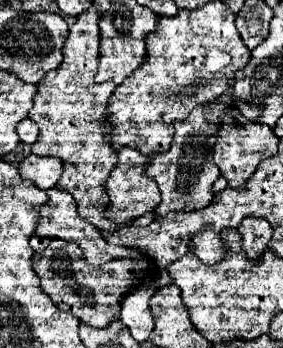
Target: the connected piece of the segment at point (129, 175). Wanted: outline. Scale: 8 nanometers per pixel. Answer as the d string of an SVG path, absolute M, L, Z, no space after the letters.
M122 148L118 152L118 166L110 172L108 186L106 186L108 196L110 196L106 216L108 216L108 220L114 220L114 224L118 224L118 226L128 224L130 220L144 216L146 212L152 212L160 204L158 186L154 184L154 180L150 180L150 176L146 176L148 162L150 162L150 158L136 152L134 148Z

